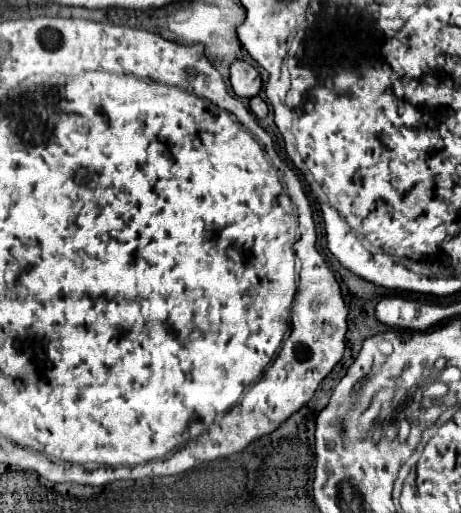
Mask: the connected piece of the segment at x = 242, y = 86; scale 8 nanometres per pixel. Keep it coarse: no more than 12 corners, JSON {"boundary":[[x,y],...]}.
{"boundary":[[246,61],[230,67],[230,85],[238,97],[256,97],[260,73]]}

